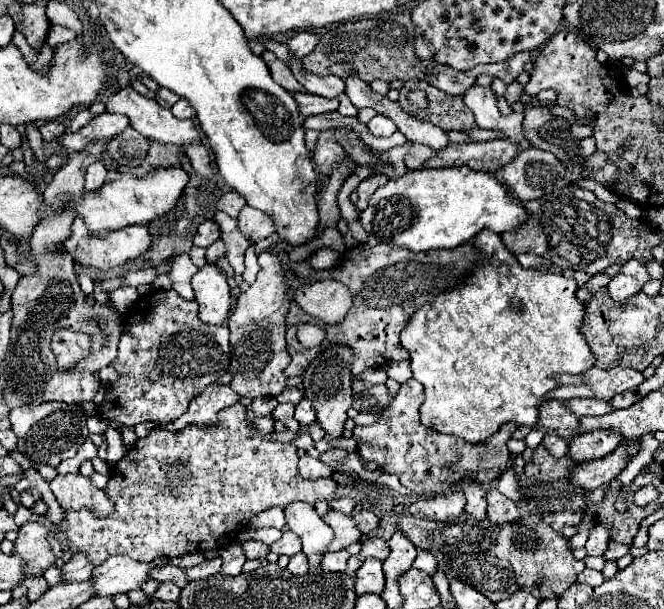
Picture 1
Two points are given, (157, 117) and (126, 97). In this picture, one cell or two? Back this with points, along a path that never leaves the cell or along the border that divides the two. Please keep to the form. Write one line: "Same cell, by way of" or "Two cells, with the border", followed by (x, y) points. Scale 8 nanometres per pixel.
Same cell, by way of (139, 109)

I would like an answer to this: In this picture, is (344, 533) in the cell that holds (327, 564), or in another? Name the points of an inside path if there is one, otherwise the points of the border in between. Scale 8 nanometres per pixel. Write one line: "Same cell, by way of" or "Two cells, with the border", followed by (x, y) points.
Two cells, with the border (323, 553), (336, 552), (342, 550), (343, 548), (346, 548), (347, 546), (350, 546), (351, 544), (354, 544), (355, 542), (359, 542)

